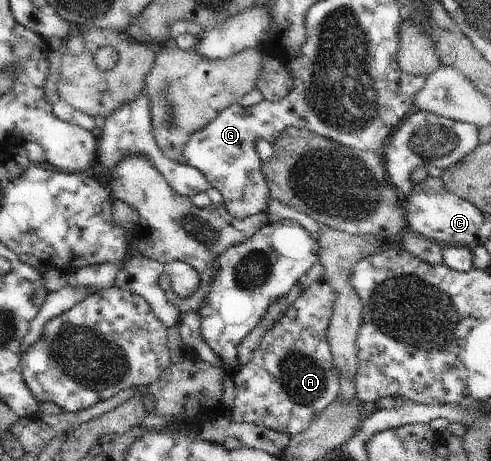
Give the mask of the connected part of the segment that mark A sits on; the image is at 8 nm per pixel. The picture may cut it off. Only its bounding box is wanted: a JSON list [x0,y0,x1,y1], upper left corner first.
[228,280,341,437]

